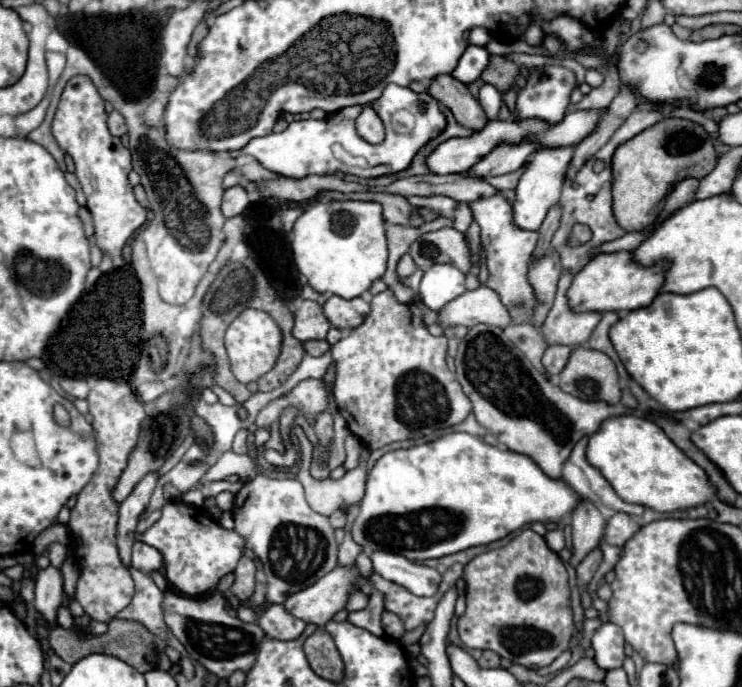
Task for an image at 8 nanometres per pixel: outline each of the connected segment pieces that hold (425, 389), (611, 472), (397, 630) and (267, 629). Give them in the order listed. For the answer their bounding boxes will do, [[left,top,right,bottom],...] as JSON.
[[331,290,471,450],[587,414,717,514],[383,612,405,640],[257,604,307,640]]

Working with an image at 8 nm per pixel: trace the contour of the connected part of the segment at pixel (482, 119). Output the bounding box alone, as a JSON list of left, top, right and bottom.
[427,74,487,130]

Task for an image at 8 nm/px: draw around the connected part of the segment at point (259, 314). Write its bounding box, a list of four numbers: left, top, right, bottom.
[225,308,281,384]

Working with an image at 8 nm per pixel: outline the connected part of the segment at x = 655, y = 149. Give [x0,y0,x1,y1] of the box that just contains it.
[613,118,717,232]

